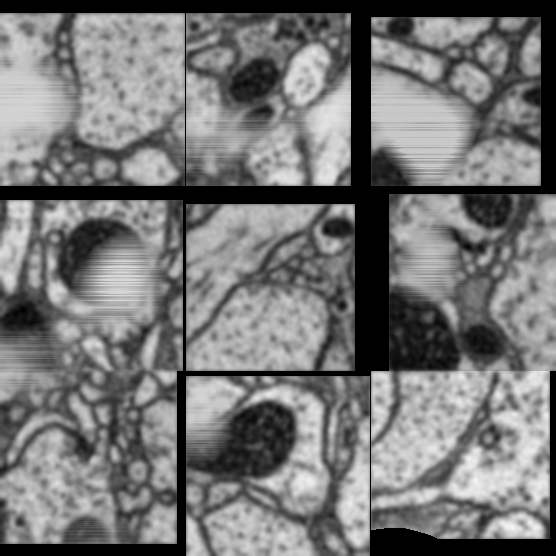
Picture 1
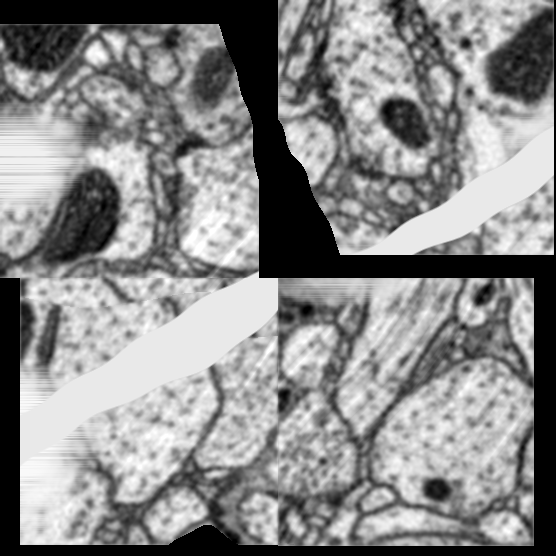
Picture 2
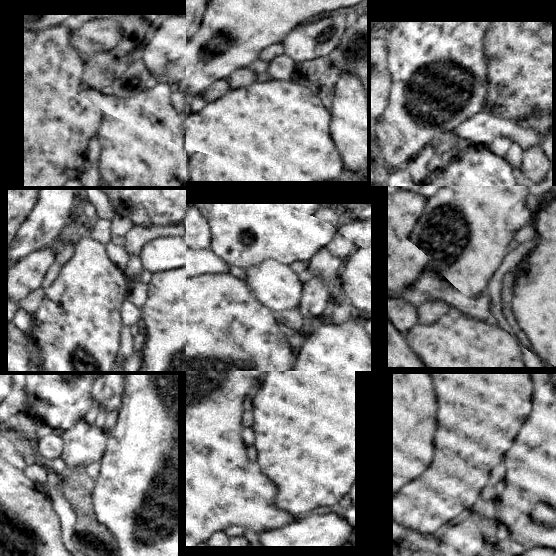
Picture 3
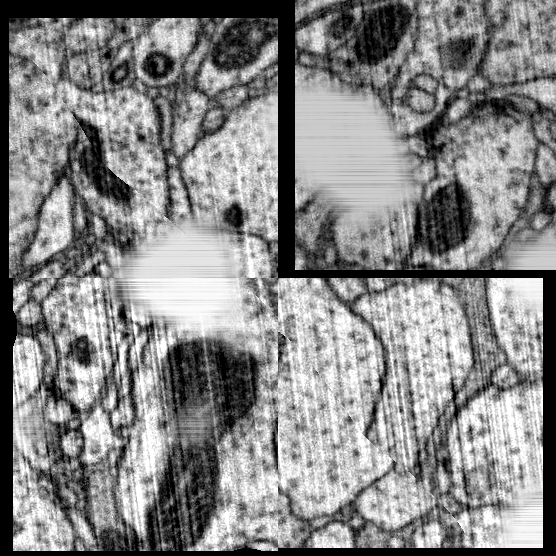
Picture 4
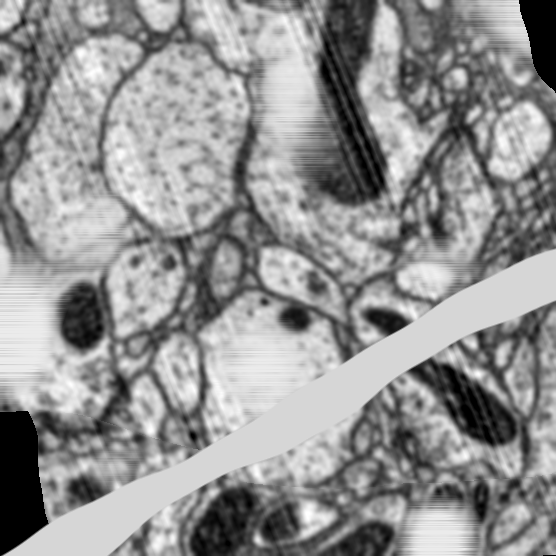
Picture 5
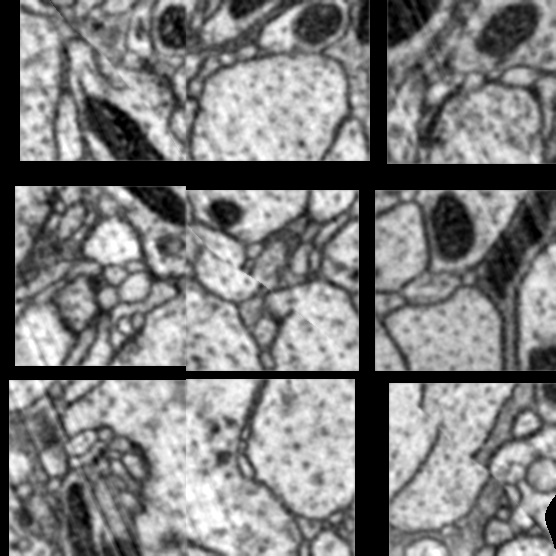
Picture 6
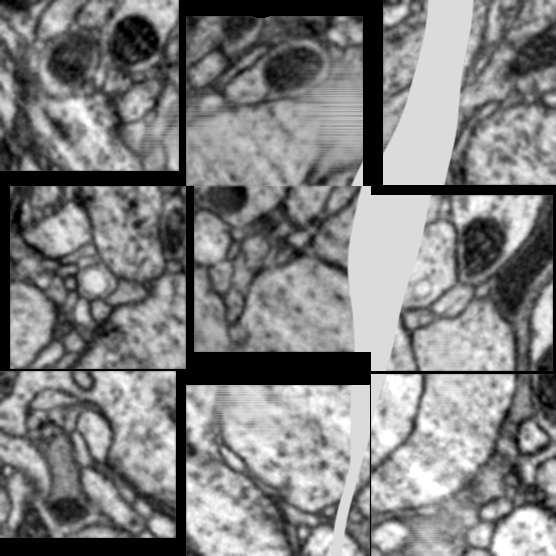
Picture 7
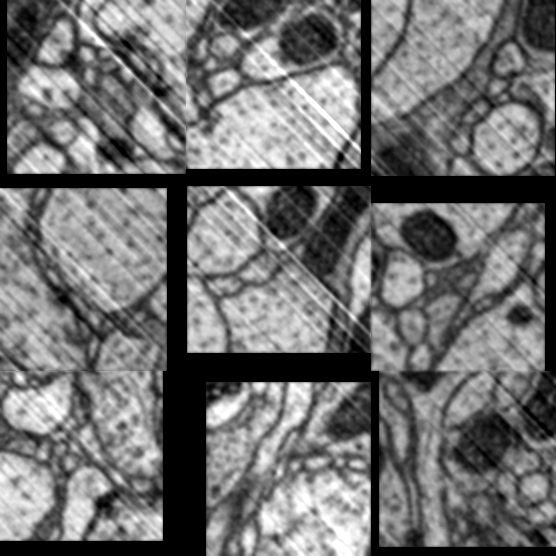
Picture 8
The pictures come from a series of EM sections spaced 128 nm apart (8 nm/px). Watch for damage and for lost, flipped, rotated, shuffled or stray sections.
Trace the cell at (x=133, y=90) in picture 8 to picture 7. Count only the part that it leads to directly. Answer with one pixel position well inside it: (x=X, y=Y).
(x=105, y=496)

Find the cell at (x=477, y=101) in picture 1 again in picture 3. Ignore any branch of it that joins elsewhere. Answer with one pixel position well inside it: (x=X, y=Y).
(x=275, y=284)

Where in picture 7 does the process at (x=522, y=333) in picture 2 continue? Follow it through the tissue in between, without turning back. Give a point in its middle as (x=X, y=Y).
(x=309, y=196)

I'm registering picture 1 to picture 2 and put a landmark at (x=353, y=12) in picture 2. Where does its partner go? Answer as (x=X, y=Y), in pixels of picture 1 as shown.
(x=47, y=453)

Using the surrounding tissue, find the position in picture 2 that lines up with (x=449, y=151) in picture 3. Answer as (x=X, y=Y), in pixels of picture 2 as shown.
(x=72, y=80)

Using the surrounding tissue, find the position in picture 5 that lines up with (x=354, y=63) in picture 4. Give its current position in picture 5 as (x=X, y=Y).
(x=255, y=490)

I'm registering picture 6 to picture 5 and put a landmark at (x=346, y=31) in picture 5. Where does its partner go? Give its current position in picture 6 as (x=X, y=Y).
(x=175, y=516)

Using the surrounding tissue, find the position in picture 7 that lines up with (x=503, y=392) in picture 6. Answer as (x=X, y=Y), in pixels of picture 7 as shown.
(x=504, y=393)

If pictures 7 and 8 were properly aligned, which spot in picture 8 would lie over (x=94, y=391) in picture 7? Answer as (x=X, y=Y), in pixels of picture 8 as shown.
(x=133, y=31)

